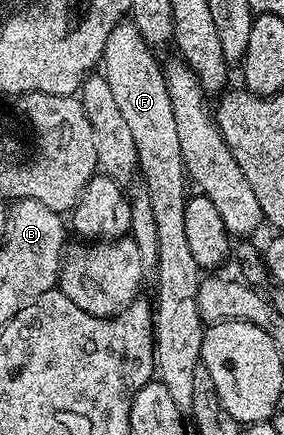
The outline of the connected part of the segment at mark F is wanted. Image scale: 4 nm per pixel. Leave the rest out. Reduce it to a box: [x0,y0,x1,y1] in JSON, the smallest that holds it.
[101,21,205,412]

